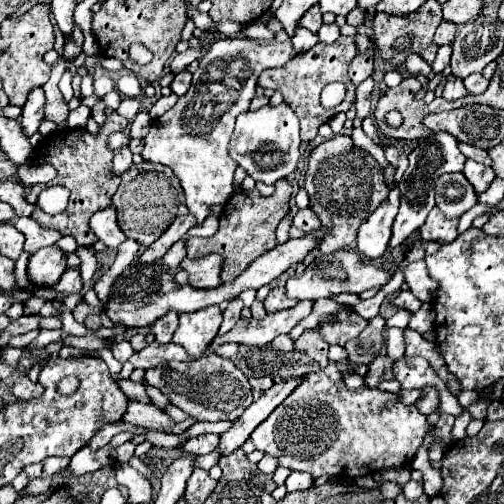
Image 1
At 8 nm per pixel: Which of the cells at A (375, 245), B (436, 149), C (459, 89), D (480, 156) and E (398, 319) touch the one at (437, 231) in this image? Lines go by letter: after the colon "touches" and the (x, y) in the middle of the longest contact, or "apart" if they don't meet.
A: apart
B: touches (426, 217)
C: apart
D: apart
E: apart

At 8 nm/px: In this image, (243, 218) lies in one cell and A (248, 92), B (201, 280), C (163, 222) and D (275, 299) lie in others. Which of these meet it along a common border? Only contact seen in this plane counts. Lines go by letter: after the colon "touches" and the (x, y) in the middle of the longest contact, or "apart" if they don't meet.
A: touches (228, 199)
B: touches (207, 254)
C: apart
D: apart

